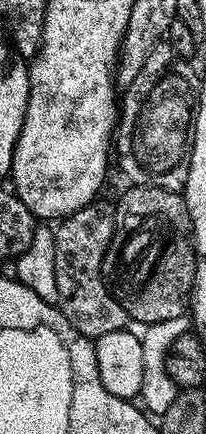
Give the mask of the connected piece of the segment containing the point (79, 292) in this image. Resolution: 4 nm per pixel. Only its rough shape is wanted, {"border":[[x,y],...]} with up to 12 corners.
{"border":[[110,204],[54,230],[57,307],[83,339],[129,325],[103,275]]}

